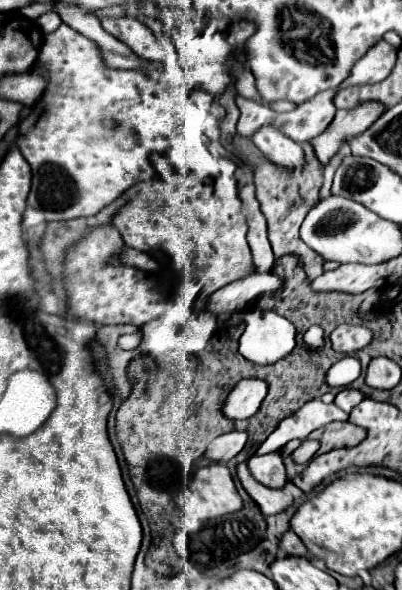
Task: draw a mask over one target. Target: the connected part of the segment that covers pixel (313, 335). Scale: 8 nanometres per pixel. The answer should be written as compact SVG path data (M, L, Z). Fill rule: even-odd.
M313 325L307 333L305 333L305 345L309 351L319 353L325 347L325 337L323 337L323 329L319 325Z

